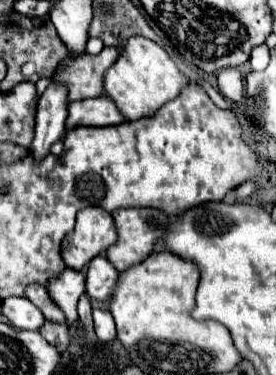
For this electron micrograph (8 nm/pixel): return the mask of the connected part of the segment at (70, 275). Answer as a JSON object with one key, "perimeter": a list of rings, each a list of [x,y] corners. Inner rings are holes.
{"perimeter":[[[65,269],[59,277],[51,279],[47,285],[51,299],[65,311],[69,325],[77,321],[77,301],[85,293],[85,273],[75,269]]]}

